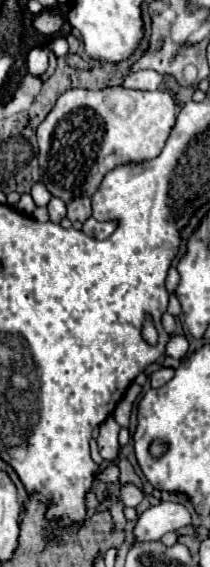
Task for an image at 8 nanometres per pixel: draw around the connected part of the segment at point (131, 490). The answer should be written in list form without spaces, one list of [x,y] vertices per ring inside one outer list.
[[[124,484],[122,486],[122,502],[126,504],[126,506],[132,506],[132,508],[136,508],[140,502],[142,502],[142,492],[134,486],[134,484]]]

